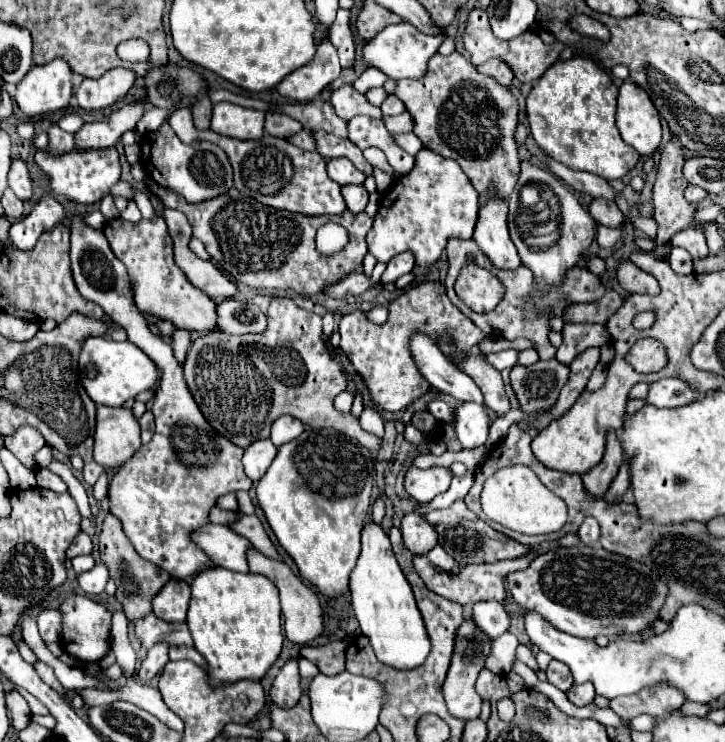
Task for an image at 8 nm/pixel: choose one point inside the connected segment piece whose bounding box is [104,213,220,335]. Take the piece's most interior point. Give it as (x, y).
(160, 289)

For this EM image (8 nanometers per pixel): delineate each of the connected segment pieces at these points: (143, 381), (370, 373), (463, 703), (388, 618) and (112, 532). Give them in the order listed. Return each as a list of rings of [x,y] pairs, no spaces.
[[[90,337],[82,347],[78,367],[80,367],[82,385],[96,405],[120,407],[124,405],[124,401],[136,397],[138,393],[154,389],[158,381],[156,363],[130,341],[116,343],[106,337]]]
[[[432,281],[418,283],[416,287],[404,291],[398,299],[394,299],[390,303],[390,315],[384,325],[372,323],[366,317],[366,311],[356,309],[342,317],[338,331],[342,335],[340,349],[348,355],[356,373],[366,383],[372,403],[386,413],[404,411],[414,399],[430,391],[430,383],[426,383],[412,359],[410,337],[414,333],[430,335],[436,343],[440,341],[440,335],[446,333],[452,337],[458,355],[466,355],[472,345],[478,345],[486,337],[484,331],[480,331],[458,307],[450,303],[444,285]]]
[[[466,617],[462,627],[458,629],[456,647],[454,647],[454,655],[452,655],[452,665],[450,665],[446,681],[442,685],[442,693],[444,693],[444,701],[446,701],[448,711],[462,721],[478,719],[478,715],[480,715],[482,699],[476,693],[474,683],[476,683],[476,677],[478,677],[480,669],[484,667],[484,659],[486,659],[488,651],[490,651],[490,639],[486,635],[482,635],[482,631],[478,631],[478,627],[474,627],[474,623],[470,623],[470,619]]]
[[[374,521],[366,523],[362,529],[362,553],[350,575],[350,593],[360,631],[370,637],[374,653],[382,663],[396,669],[414,669],[426,661],[430,641],[416,607],[412,587],[398,567],[388,533]]]
[[[108,515],[104,519],[104,525],[102,525],[102,533],[100,533],[100,559],[108,567],[110,577],[116,583],[116,599],[120,601],[122,611],[126,613],[126,619],[130,623],[136,623],[138,619],[150,615],[152,613],[152,599],[166,585],[170,575],[166,571],[162,571],[158,565],[142,559],[134,551],[132,543],[126,539],[126,535],[122,531],[122,525],[118,523],[118,519],[114,519],[114,515]]]

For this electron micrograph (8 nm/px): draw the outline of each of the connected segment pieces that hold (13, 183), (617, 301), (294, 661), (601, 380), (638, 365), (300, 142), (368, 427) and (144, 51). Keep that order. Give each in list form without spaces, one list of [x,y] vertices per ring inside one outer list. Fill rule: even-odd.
[[[18,159],[12,161],[12,169],[8,173],[8,187],[22,201],[28,201],[32,197],[32,177],[30,177],[30,169],[24,161],[18,161]]]
[[[607,288],[602,299],[594,303],[570,303],[564,309],[562,319],[566,323],[606,323],[622,303],[624,299],[615,290]]]
[[[290,657],[274,679],[270,699],[278,707],[294,707],[302,695],[302,689],[298,687],[298,659],[300,657]]]
[[[598,363],[598,367],[594,369],[594,373],[592,373],[592,377],[590,377],[588,385],[586,385],[586,391],[594,393],[594,391],[602,389],[604,383],[606,383],[606,367],[602,367],[602,363]]]
[[[640,339],[624,357],[638,373],[656,373],[666,365],[664,345],[656,339]]]
[[[302,129],[300,133],[296,133],[296,135],[288,137],[288,141],[290,141],[292,145],[300,147],[300,149],[306,149],[306,151],[316,149],[316,147],[314,147],[314,139],[312,139],[312,133],[310,133],[310,131],[306,131],[306,129]]]
[[[366,407],[360,415],[360,425],[364,431],[376,435],[376,437],[384,437],[384,421],[380,417],[380,413],[374,407]]]
[[[132,39],[118,45],[118,57],[122,61],[144,61],[150,63],[150,45],[144,39]]]

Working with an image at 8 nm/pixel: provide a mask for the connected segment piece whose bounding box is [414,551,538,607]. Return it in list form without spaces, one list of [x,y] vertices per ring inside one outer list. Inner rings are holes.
[[[535,551],[516,559],[516,561],[498,561],[498,563],[482,563],[482,565],[466,565],[458,575],[446,573],[446,571],[438,571],[428,559],[426,555],[414,555],[414,567],[416,573],[420,575],[420,579],[424,579],[426,587],[434,593],[438,593],[444,599],[456,601],[464,607],[470,607],[470,603],[478,603],[478,601],[498,601],[504,603],[506,597],[506,589],[504,581],[506,575],[510,572],[526,569],[528,565],[538,556]]]

